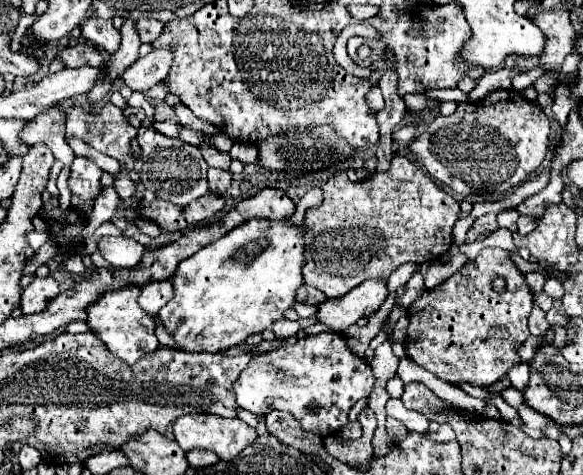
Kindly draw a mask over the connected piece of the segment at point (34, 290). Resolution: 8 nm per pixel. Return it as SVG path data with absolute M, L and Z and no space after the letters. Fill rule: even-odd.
M50 275L44 279L34 279L24 291L22 291L22 301L20 301L20 309L22 313L40 313L44 311L44 307L48 305L50 299L54 299L58 295L58 281L52 279Z

